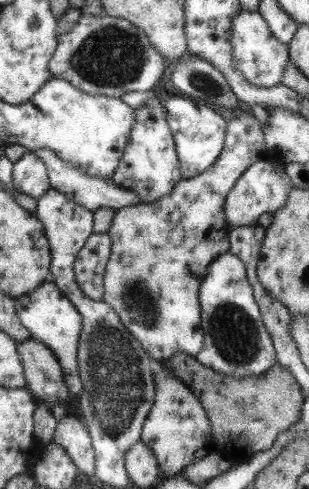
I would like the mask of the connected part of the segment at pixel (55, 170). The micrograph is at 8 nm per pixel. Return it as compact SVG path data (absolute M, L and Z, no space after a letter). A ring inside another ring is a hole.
M35 149L32 153L36 154L37 158L44 162L49 187L58 191L60 194L66 195L70 201L88 209L88 211L92 213L94 213L98 207L108 207L108 209L116 211L124 207L134 207L134 205L142 204L142 202L138 200L138 196L134 194L134 191L120 188L116 186L112 180L86 176L86 173L82 173L72 168L70 164L58 159L57 156L54 155L54 152L49 149Z

